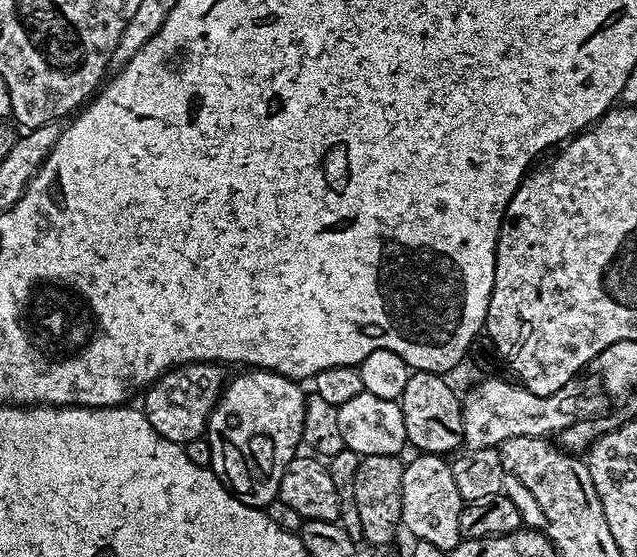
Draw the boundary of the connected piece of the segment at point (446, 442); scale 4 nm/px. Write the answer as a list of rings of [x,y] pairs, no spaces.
[[[416,370],[409,374],[404,391],[398,398],[401,412],[404,413],[408,443],[424,454],[451,456],[464,445],[463,402],[447,380],[433,370]]]

